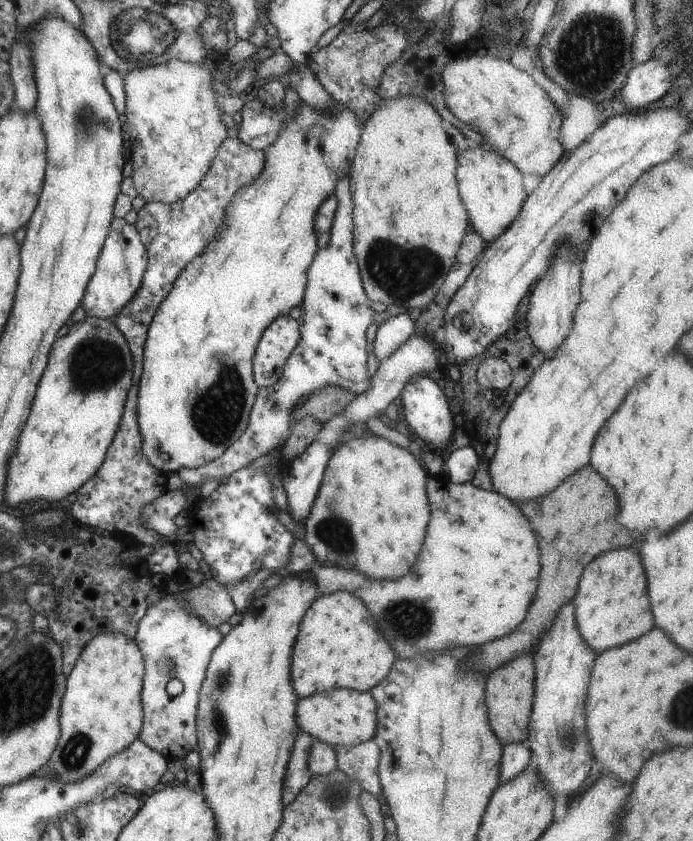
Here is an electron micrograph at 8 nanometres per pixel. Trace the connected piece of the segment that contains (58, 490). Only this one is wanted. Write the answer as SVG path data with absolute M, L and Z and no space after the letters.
M85 317L71 323L69 332L51 345L44 375L36 388L29 424L21 432L21 444L13 460L9 460L9 484L5 484L4 500L11 508L21 502L45 500L51 506L69 493L75 492L103 462L107 447L117 430L122 408L132 383L132 354L125 337L112 319Z

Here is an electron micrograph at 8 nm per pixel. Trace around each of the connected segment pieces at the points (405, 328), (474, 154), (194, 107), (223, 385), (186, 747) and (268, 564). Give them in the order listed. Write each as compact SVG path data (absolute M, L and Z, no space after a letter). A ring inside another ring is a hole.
M394 310L391 317L378 325L372 352L377 360L384 359L414 332L410 316L403 310Z
M472 144L465 150L457 150L455 178L461 202L468 214L468 222L487 245L517 218L521 210L527 196L521 183L522 174L493 148Z
M206 57L199 63L168 60L158 65L134 68L123 74L125 93L122 120L127 122L131 138L131 180L136 192L146 202L169 204L187 196L210 167L211 159L221 141L227 137L227 128L221 124L221 112L216 105L216 93L211 89L211 72L216 70L218 58Z
M301 101L296 113L289 120L282 122L275 140L264 148L265 160L261 172L255 177L255 180L241 185L233 193L232 199L225 207L222 225L216 228L216 235L196 257L193 257L177 273L169 292L159 303L156 313L152 316L146 332L142 354L142 373L136 398L136 421L141 435L142 453L144 460L152 464L154 469L169 474L170 472L177 472L183 467L195 468L207 464L225 452L247 426L248 416L259 389L252 377L252 358L257 343L261 333L274 318L287 315L290 308L301 304L306 285L306 270L318 249L315 245L315 232L313 230L315 212L317 212L319 204L334 192L338 178L350 169L360 129L361 123L353 112L342 107L336 101L332 109L325 110L317 110Z
M163 592L155 606L149 606L142 618L137 622L134 641L137 643L144 660L144 677L140 692L142 708L141 730L138 739L154 751L161 753L167 762L175 758L184 758L196 744L196 706L199 700L198 692L203 680L207 663L213 649L221 642L222 635L217 627L210 627L205 621L193 616L184 606L185 602L178 598L178 594L171 595ZM171 678L176 678L183 684L181 693L169 696L165 691L165 684Z
M237 469L226 478L227 482L219 482L209 496L196 495L187 508L187 525L194 535L192 542L210 566L213 579L220 585L237 582L249 572L257 572L261 568L284 568L288 561L294 534L274 515L277 508L271 495L271 482L263 469Z

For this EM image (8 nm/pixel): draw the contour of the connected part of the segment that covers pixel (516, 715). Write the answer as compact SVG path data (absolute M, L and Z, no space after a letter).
M519 654L504 662L500 667L487 674L487 688L485 688L485 706L487 706L487 718L493 734L499 738L499 742L517 742L527 738L529 715L532 709L534 697L535 669L532 656Z

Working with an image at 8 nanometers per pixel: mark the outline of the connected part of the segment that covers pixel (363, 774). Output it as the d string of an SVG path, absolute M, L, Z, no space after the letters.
M373 739L352 747L337 745L334 751L336 752L336 763L350 779L357 780L363 786L363 790L373 796L381 792L379 778L375 774L379 750Z

